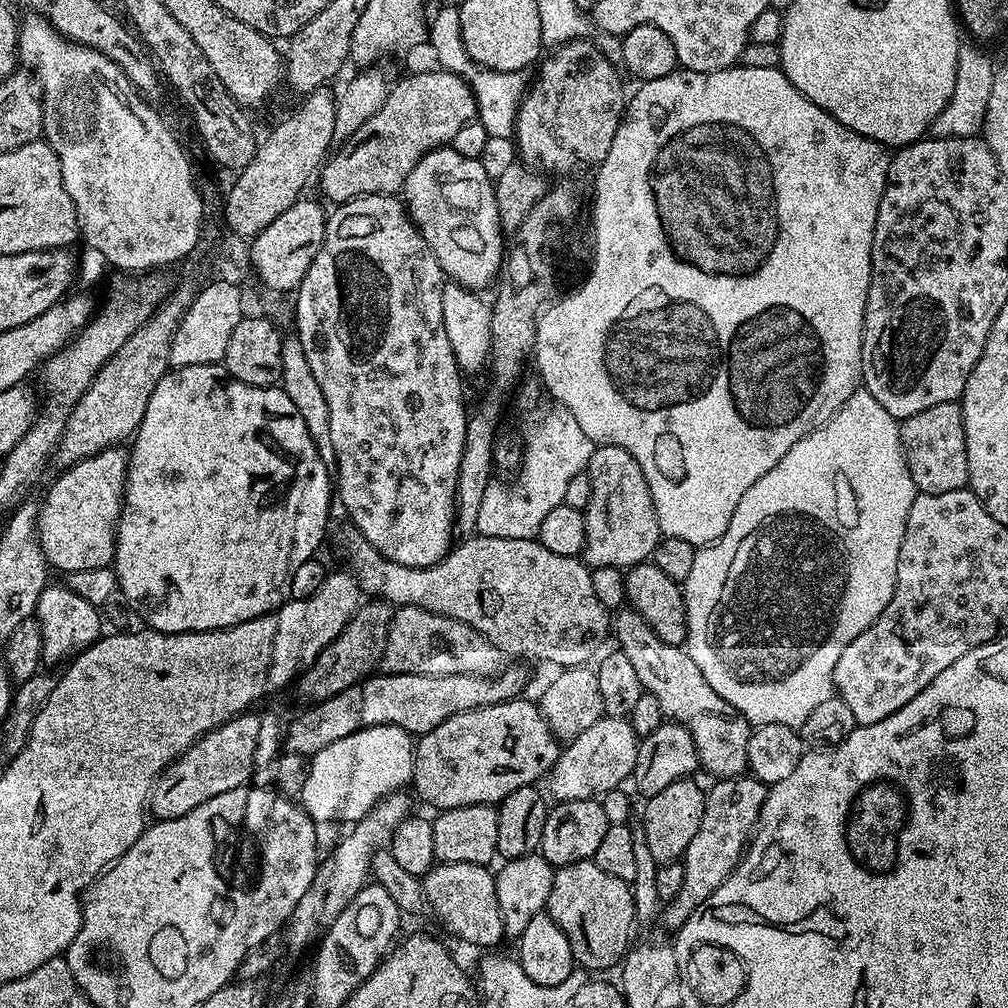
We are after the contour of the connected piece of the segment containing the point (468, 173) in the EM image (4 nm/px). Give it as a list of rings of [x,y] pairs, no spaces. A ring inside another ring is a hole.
[[[450,146],[436,148],[433,152],[427,152],[418,166],[410,170],[402,189],[402,200],[408,214],[436,255],[438,266],[444,271],[445,277],[453,284],[473,290],[484,290],[488,283],[491,285],[499,277],[506,251],[506,233],[500,227],[494,180],[491,175],[488,177],[484,163],[483,159],[462,158],[462,154]]]

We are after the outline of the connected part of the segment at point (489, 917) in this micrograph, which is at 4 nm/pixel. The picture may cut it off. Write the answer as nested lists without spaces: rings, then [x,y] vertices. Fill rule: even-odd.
[[[454,862],[453,864],[437,863],[422,878],[425,901],[430,905],[430,912],[437,916],[454,935],[468,944],[477,944],[484,950],[492,950],[499,940],[505,939],[504,923],[500,913],[500,903],[496,893],[496,877],[491,867],[470,862]]]

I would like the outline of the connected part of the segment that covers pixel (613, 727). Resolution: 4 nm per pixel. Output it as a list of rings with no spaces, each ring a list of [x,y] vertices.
[[[601,716],[590,730],[578,734],[563,745],[556,765],[552,767],[550,781],[557,801],[591,800],[621,787],[634,770],[638,758],[638,737],[627,719],[622,716]]]

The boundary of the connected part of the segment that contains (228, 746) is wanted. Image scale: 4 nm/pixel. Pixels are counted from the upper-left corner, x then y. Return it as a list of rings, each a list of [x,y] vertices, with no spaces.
[[[249,710],[219,724],[163,768],[148,794],[150,812],[156,820],[173,820],[218,794],[226,794],[226,790],[245,787],[257,766],[277,756],[282,748],[282,720],[280,724],[274,713],[256,711],[260,710]]]

